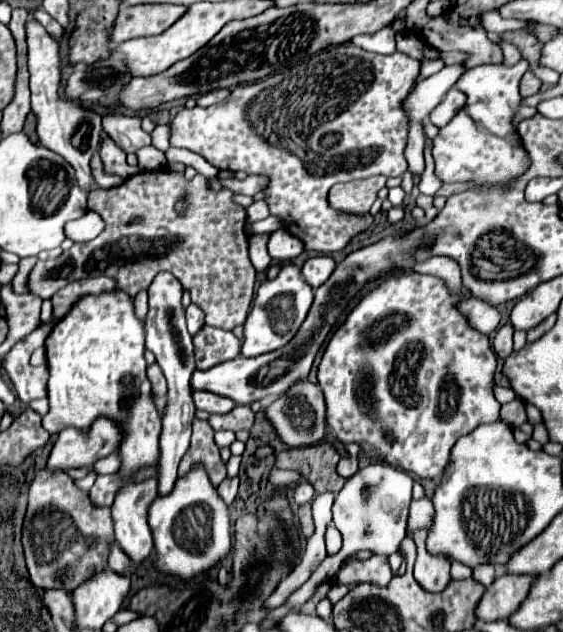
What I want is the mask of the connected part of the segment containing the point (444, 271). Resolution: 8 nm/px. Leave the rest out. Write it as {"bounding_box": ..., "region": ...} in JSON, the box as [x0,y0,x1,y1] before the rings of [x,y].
{"bounding_box":[415,257,461,295],"region":[[[435,257],[435,259],[427,259],[425,263],[417,263],[415,271],[425,273],[425,275],[435,275],[439,279],[445,281],[445,287],[457,295],[461,293],[461,275],[459,275],[459,267],[453,259],[449,257]]]}

